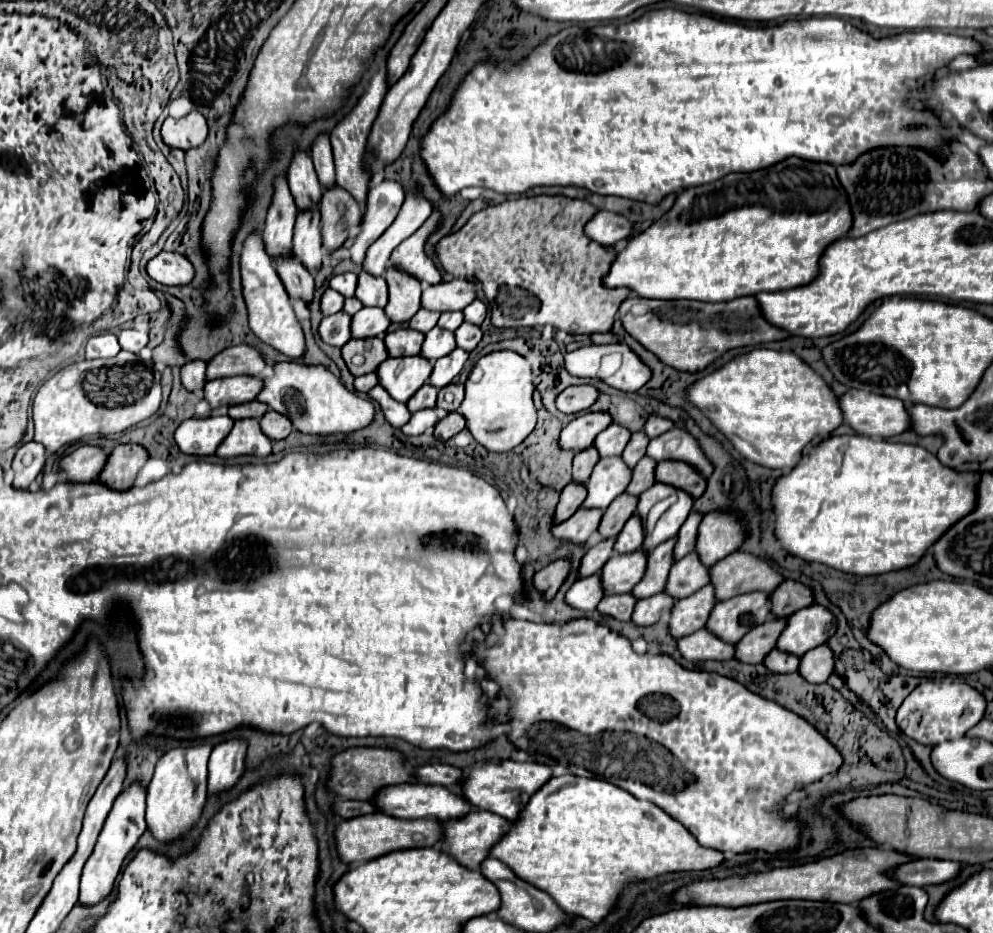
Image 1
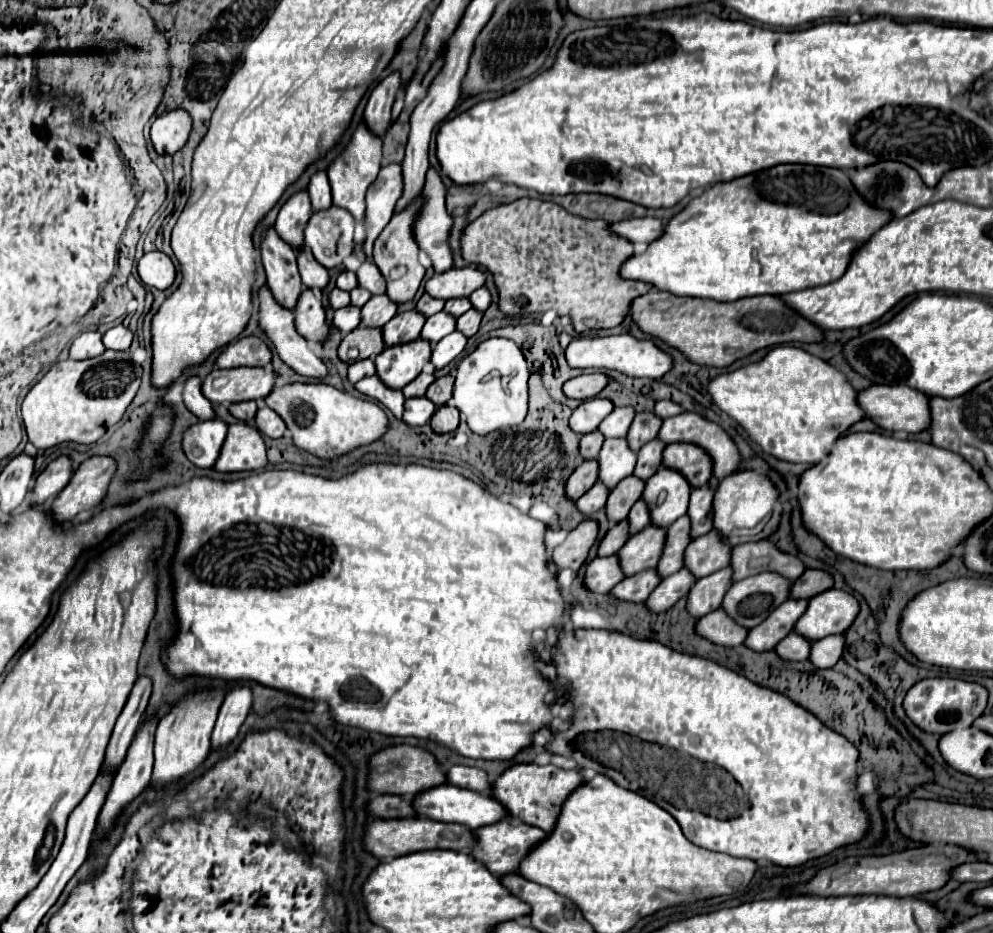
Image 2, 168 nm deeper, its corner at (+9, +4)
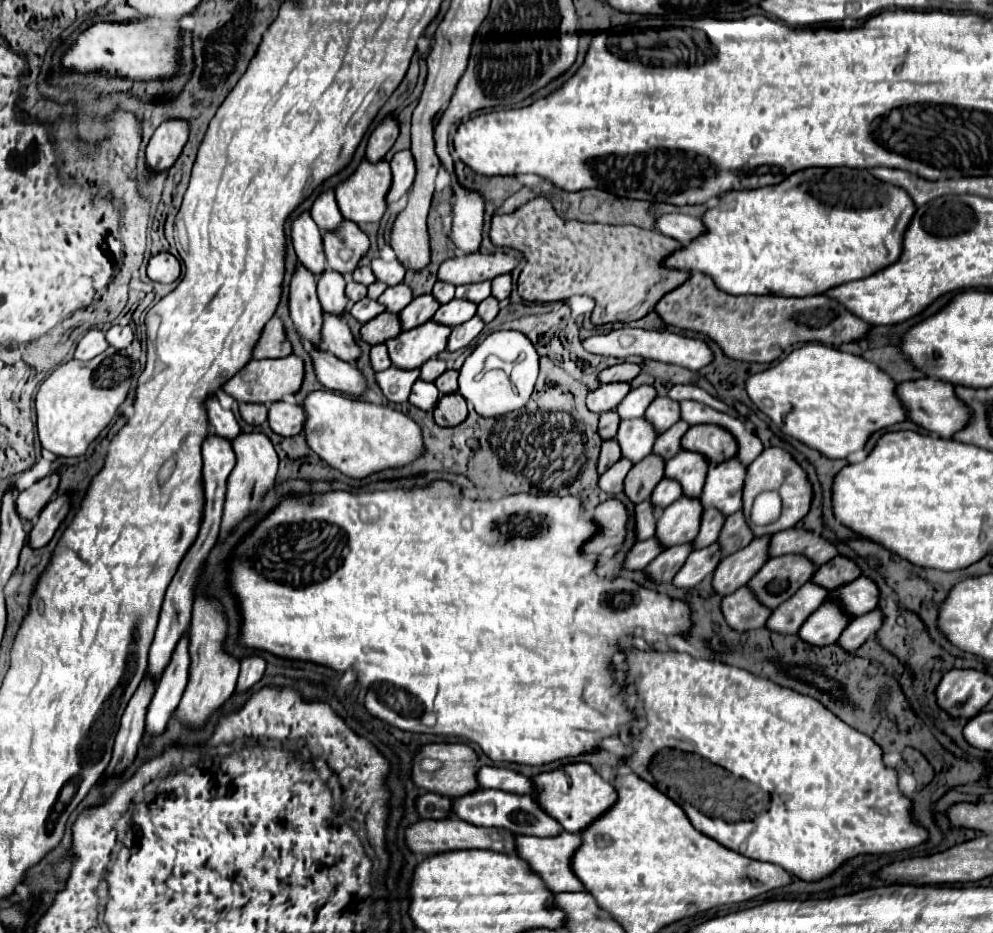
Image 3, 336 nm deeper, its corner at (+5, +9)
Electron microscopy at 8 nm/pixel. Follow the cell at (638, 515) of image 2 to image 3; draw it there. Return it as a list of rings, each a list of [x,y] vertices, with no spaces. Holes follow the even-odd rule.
[[[662,479],[662,481],[658,483],[658,487],[652,491],[650,501],[652,501],[654,507],[658,507],[658,509],[666,509],[670,503],[678,501],[680,497],[682,497],[682,489],[680,489],[680,485],[678,485],[676,481],[672,481],[672,479]]]

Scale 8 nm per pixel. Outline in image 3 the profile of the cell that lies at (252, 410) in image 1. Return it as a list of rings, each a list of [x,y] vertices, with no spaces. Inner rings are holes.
[[[240,403],[240,415],[250,425],[260,425],[268,417],[268,407],[260,403]]]

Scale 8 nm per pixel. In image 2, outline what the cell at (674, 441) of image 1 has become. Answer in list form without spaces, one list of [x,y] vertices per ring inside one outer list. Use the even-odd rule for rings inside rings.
[[[684,412],[684,414],[678,414],[678,416],[666,418],[658,438],[666,438],[666,442],[670,442],[670,444],[672,442],[690,442],[690,444],[702,446],[714,460],[714,478],[718,478],[718,480],[722,480],[722,478],[740,470],[742,456],[740,456],[734,440],[728,436],[728,432],[722,426],[718,426],[716,422],[710,422],[696,412]]]

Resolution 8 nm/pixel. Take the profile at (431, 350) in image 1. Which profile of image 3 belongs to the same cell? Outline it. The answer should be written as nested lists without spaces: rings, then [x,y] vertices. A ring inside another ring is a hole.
[[[452,299],[446,305],[440,305],[440,309],[434,313],[434,321],[440,325],[456,327],[462,325],[464,321],[472,319],[476,315],[476,305],[472,301],[462,301],[462,299]]]

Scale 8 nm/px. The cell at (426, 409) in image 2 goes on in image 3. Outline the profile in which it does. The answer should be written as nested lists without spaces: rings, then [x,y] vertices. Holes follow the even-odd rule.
[[[416,381],[410,393],[410,403],[422,411],[432,411],[434,405],[438,403],[438,389],[434,383],[426,383],[426,381]]]

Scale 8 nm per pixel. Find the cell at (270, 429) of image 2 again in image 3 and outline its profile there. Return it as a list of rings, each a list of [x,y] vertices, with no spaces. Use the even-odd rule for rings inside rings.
[[[284,401],[270,405],[268,423],[274,433],[278,433],[282,437],[298,435],[302,431],[302,421],[304,421],[304,413],[302,413],[300,405],[292,405],[292,403],[284,403]]]

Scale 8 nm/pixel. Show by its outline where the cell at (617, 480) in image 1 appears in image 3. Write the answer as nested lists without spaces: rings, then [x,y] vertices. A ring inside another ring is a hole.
[[[626,419],[618,427],[616,441],[622,449],[622,457],[630,463],[638,463],[652,453],[656,433],[646,419]]]

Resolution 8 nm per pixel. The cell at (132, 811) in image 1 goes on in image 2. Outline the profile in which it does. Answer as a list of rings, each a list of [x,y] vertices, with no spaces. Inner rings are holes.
[[[152,714],[148,716],[142,726],[138,728],[128,752],[126,752],[126,758],[122,762],[122,766],[118,768],[118,774],[114,776],[114,786],[110,788],[110,794],[106,798],[106,804],[102,806],[102,814],[98,816],[98,832],[106,832],[110,826],[112,826],[112,820],[124,810],[126,804],[130,804],[150,782],[150,776],[152,776],[152,766],[154,766],[154,730],[158,726],[158,716]]]

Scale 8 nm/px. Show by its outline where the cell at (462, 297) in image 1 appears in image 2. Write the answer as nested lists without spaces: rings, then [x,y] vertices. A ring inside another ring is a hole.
[[[466,266],[466,268],[450,268],[442,274],[434,274],[426,282],[426,292],[434,298],[450,300],[460,296],[470,296],[474,290],[482,288],[486,282],[486,272]]]

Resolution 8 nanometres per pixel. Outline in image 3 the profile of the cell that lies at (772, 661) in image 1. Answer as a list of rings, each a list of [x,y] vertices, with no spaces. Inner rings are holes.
[[[830,601],[820,605],[800,627],[802,641],[808,641],[816,647],[826,647],[836,643],[842,629],[848,625],[848,617],[842,613],[842,609]]]

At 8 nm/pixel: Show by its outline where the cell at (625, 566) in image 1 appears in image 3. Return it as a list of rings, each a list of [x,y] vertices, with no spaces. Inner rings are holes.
[[[680,497],[672,505],[668,505],[658,517],[658,525],[656,525],[658,541],[662,541],[666,549],[674,545],[690,543],[698,533],[700,515],[702,515],[700,499]]]

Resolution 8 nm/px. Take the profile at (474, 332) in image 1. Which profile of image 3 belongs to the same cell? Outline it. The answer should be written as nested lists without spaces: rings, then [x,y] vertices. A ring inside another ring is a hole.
[[[488,297],[486,301],[478,303],[476,315],[478,315],[484,323],[490,323],[490,321],[496,317],[496,313],[498,313],[498,301],[496,301],[494,297]]]

